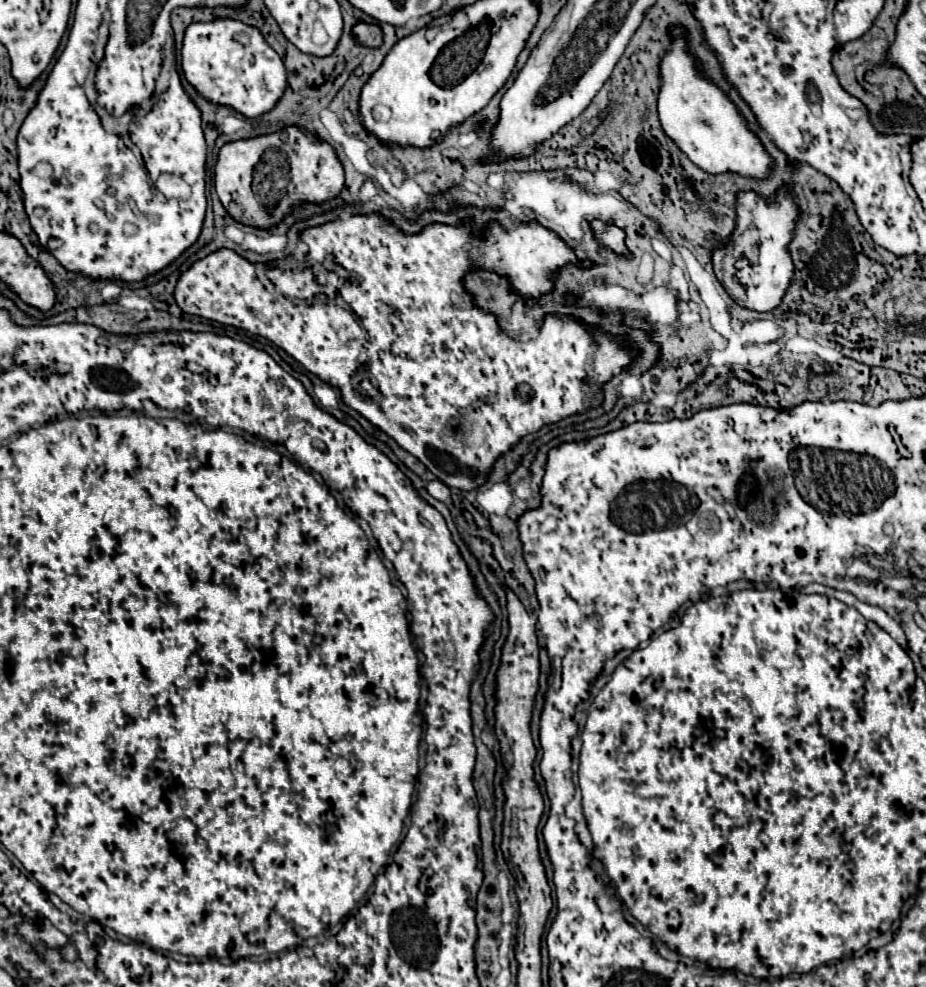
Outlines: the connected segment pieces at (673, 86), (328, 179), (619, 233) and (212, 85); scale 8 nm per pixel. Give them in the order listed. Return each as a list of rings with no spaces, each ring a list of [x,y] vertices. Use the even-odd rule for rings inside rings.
[[[674,29],[674,49],[662,57],[660,75],[662,89],[658,97],[658,113],[662,129],[690,157],[694,165],[706,173],[734,171],[756,179],[766,179],[770,175],[772,159],[758,137],[748,129],[736,105],[716,85],[704,77],[698,77],[682,29]]]
[[[286,125],[270,135],[222,145],[214,167],[214,187],[236,221],[254,227],[274,227],[302,201],[320,203],[336,197],[344,187],[344,169],[330,143],[320,141],[318,135],[298,125]]]
[[[592,219],[590,229],[592,229],[592,235],[598,241],[598,245],[602,245],[604,249],[608,249],[616,255],[630,255],[626,243],[624,243],[624,239],[626,239],[624,229],[616,227],[612,223],[600,221],[600,219]]]
[[[214,19],[206,23],[190,23],[186,33],[198,33],[194,45],[184,45],[182,65],[186,69],[186,79],[202,93],[206,99],[222,105],[230,105],[246,117],[258,117],[270,111],[278,99],[282,97],[282,89],[286,89],[286,69],[280,59],[280,85],[268,83],[268,73],[262,69],[260,55],[278,55],[264,39],[264,35],[242,21],[236,19]],[[236,33],[250,33],[250,43],[242,45],[236,41]],[[192,49],[192,55],[190,55]],[[258,55],[258,59],[256,59]]]

